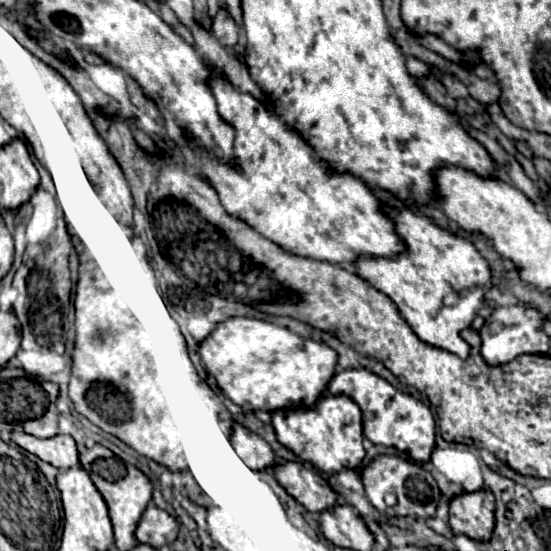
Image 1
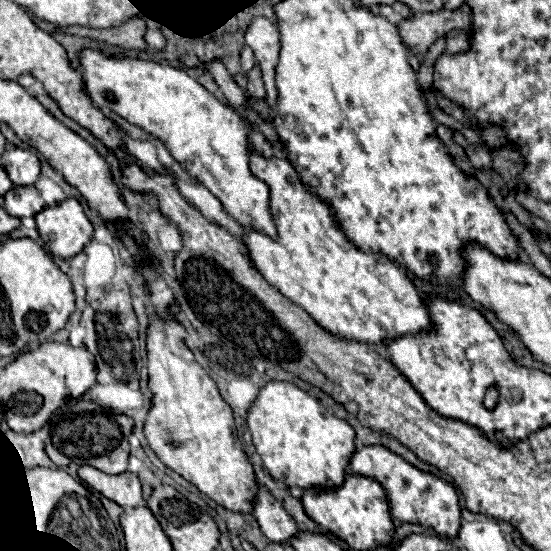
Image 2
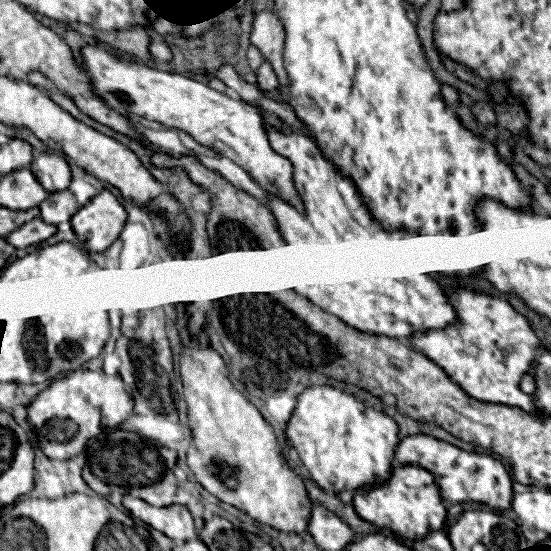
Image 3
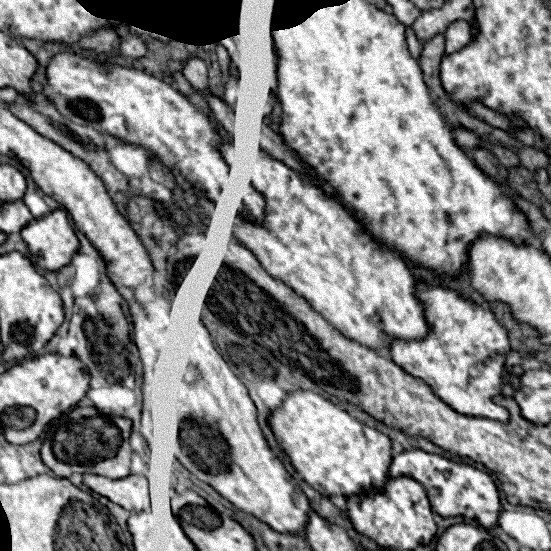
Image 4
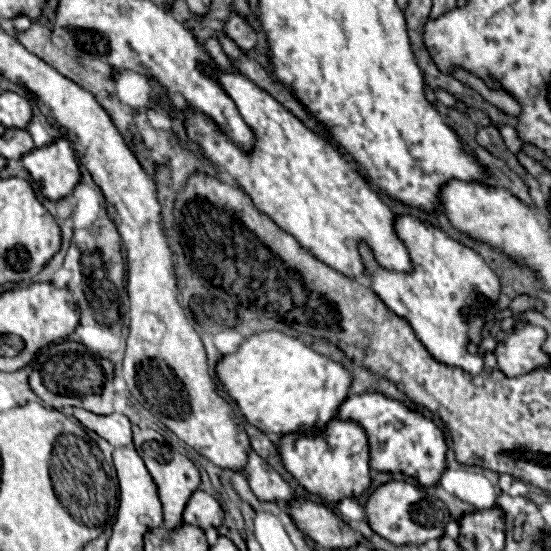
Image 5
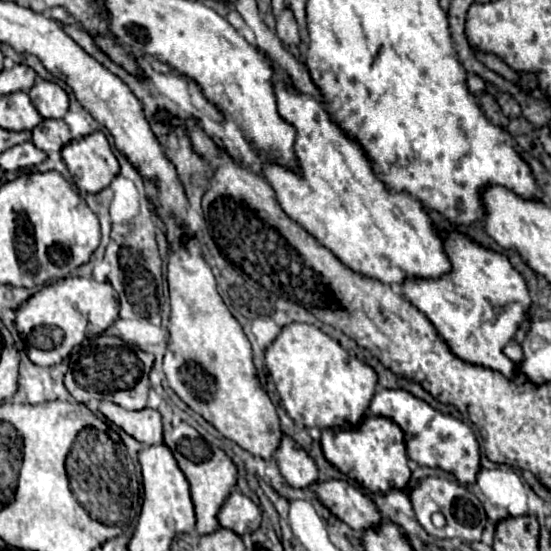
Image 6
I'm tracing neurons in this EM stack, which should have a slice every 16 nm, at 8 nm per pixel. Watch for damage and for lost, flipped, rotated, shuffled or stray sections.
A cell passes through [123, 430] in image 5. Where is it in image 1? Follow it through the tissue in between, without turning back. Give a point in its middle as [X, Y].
[60, 452]

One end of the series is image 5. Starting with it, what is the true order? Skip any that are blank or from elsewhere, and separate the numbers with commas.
5, 4, 1, 6, 3, 2

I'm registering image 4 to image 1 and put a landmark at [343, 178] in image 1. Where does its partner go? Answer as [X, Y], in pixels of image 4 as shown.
[387, 257]

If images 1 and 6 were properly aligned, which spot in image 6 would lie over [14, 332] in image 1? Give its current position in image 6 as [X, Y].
[111, 301]

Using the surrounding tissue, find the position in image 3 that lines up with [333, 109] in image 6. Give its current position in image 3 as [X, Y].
[324, 142]

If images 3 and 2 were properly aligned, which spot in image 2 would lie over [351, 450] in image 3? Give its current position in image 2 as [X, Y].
[306, 449]

